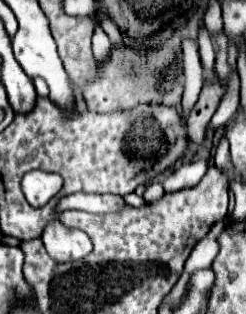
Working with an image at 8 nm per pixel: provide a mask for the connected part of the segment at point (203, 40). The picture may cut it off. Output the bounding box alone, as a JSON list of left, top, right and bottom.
[198,25,214,71]

